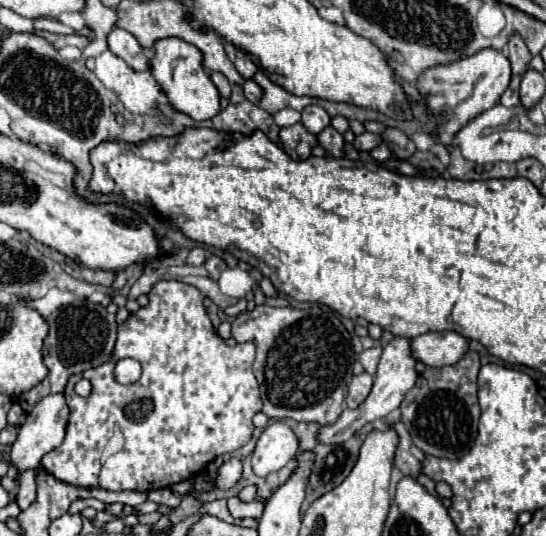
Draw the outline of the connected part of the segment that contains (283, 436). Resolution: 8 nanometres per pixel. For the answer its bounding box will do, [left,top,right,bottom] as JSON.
[252,421,300,477]

